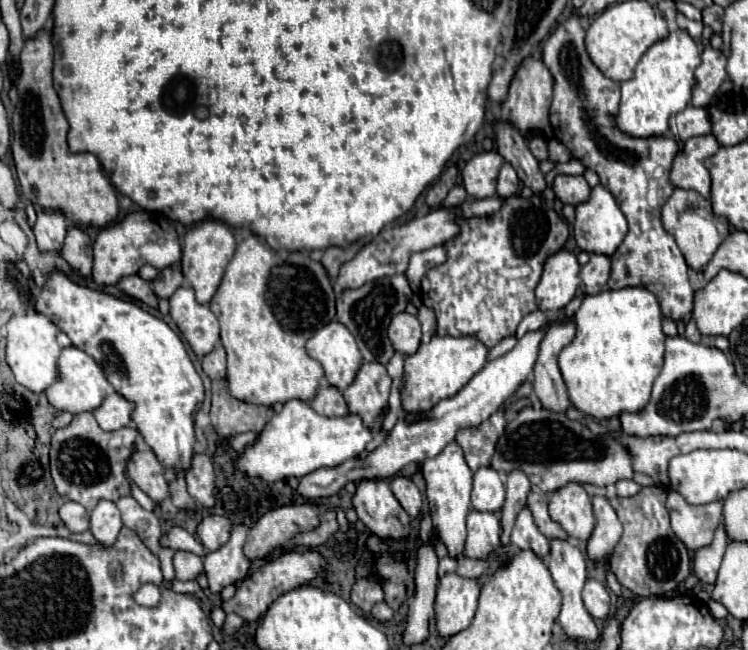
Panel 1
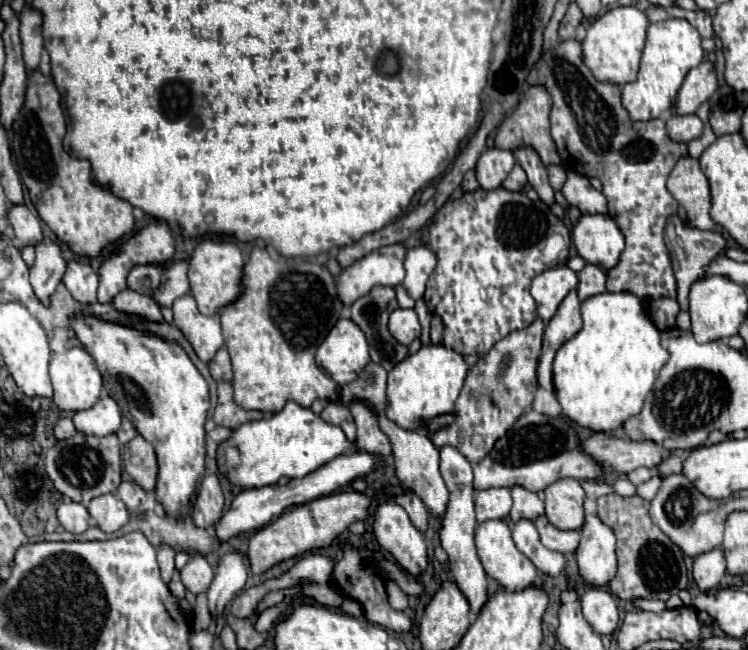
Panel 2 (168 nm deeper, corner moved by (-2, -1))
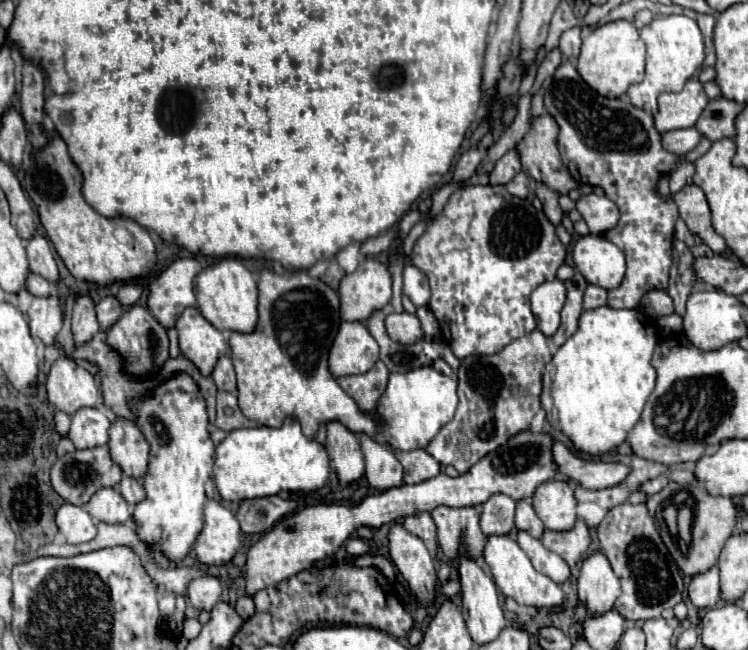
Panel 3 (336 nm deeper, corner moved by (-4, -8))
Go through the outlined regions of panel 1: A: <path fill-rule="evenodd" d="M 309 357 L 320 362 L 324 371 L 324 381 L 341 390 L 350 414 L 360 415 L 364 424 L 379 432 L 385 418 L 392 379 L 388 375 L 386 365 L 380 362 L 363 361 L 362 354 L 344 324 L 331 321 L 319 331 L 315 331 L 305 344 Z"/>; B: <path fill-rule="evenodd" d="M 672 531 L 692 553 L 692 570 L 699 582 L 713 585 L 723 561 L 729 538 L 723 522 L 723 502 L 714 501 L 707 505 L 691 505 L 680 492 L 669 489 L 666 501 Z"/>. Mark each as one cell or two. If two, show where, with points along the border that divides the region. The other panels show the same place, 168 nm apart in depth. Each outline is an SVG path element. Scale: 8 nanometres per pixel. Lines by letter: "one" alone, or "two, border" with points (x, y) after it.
A: two, border (363, 361), (351, 382), (341, 390)
B: two, border (721, 524), (713, 531), (712, 540), (706, 546), (701, 546), (692, 553)

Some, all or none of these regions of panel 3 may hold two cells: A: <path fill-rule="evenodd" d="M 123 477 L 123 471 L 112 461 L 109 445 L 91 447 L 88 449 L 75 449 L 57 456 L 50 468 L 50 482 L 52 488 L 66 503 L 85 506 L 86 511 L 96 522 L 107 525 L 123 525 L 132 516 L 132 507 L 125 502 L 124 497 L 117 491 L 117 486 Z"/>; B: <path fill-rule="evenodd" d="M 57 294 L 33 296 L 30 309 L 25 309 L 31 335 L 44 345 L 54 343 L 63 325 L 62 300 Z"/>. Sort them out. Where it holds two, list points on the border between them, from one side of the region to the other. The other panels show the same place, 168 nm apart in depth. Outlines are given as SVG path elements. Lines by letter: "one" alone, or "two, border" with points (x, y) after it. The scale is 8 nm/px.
A: two, border (116, 488), (105, 487), (98, 490), (85, 506)
B: one

